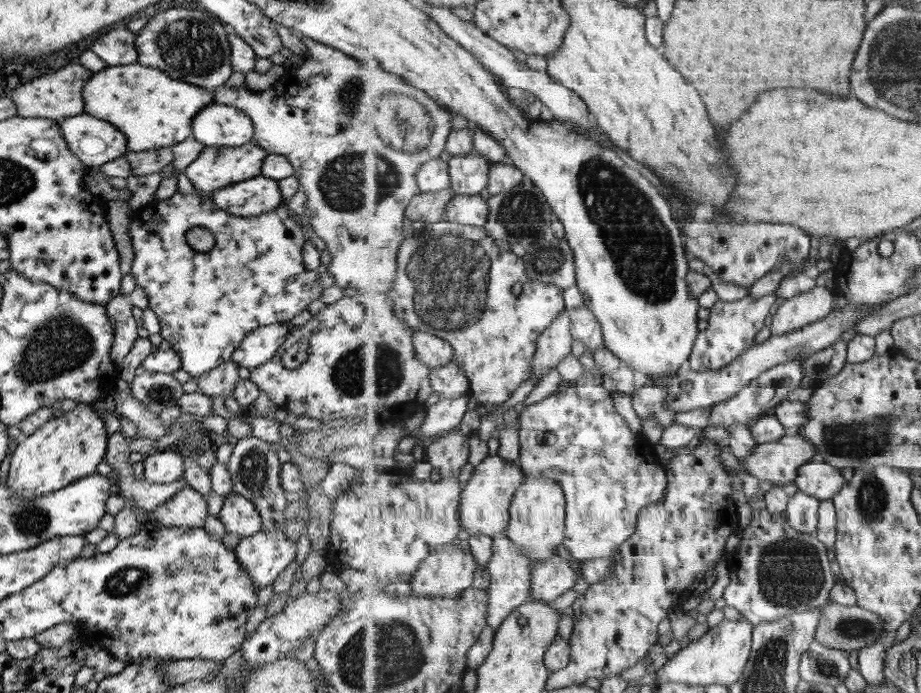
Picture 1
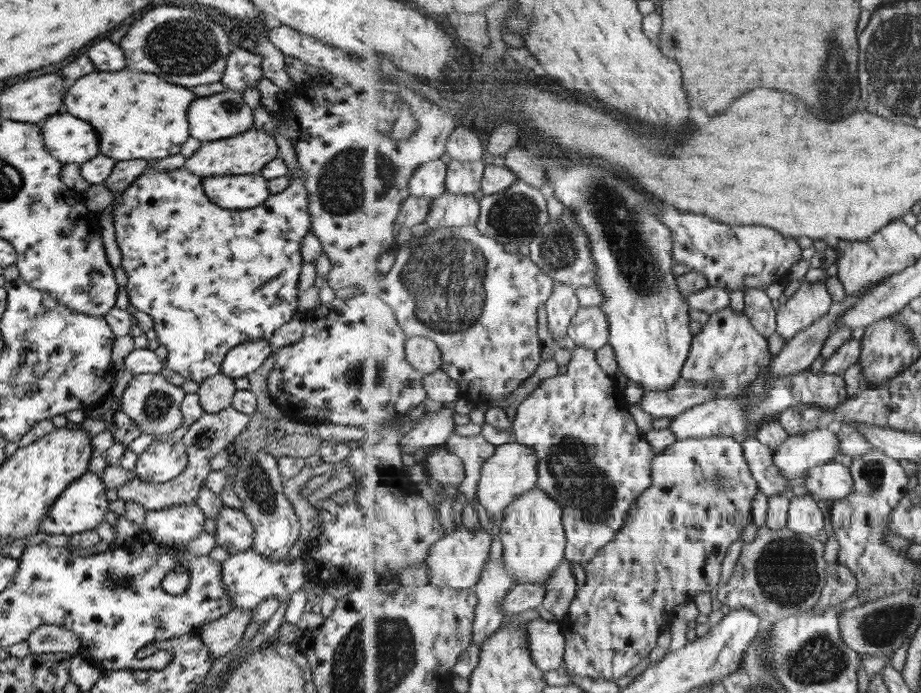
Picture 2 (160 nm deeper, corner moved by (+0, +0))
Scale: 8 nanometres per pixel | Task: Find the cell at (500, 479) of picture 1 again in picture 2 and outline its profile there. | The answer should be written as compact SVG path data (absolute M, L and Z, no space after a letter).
M516 441L498 446L496 454L485 462L478 486L477 501L491 514L496 524L501 523L505 518L505 510L516 502L517 498L538 486L540 478L538 466L540 466L540 458L535 456L535 450Z

